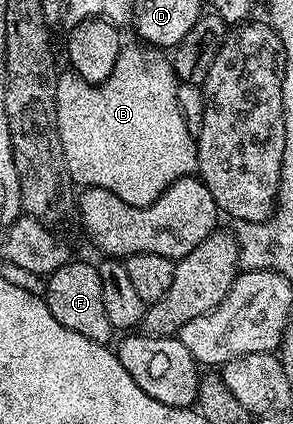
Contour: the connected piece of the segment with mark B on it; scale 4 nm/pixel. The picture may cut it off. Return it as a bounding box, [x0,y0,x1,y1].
[57,46,198,206]

